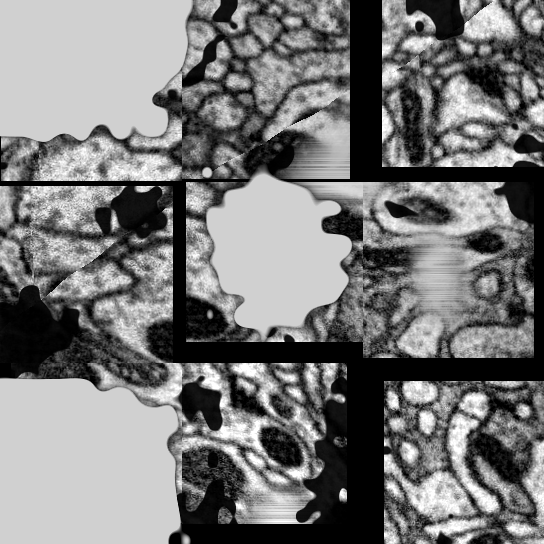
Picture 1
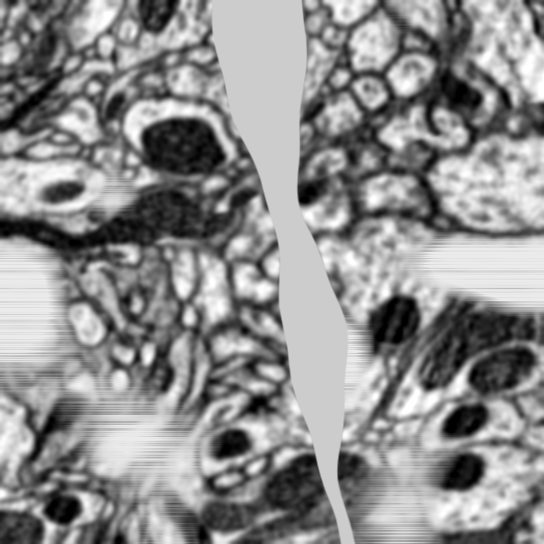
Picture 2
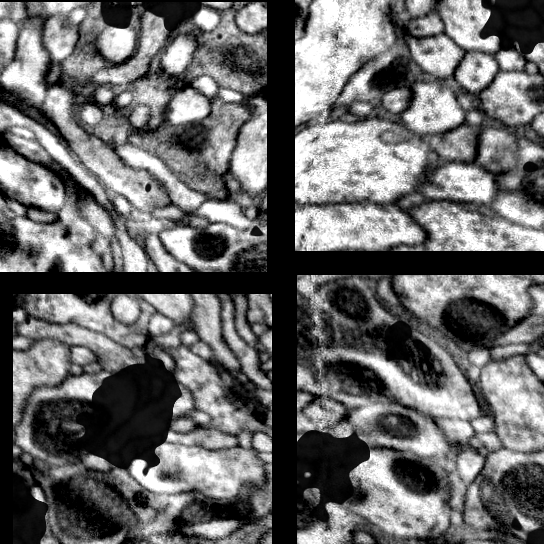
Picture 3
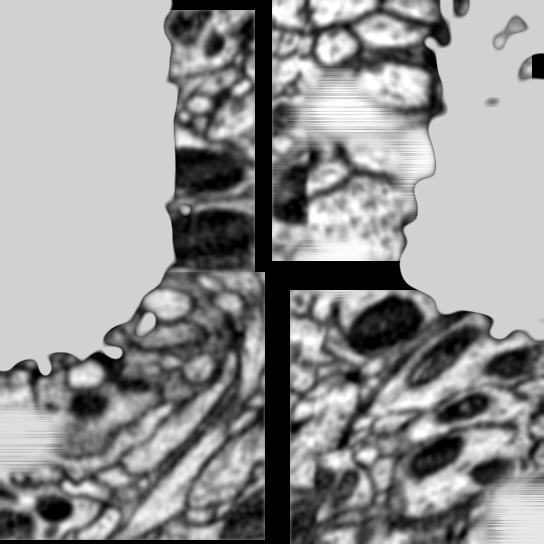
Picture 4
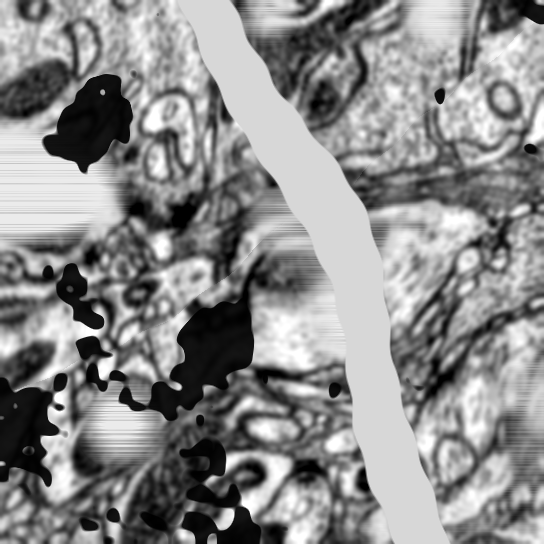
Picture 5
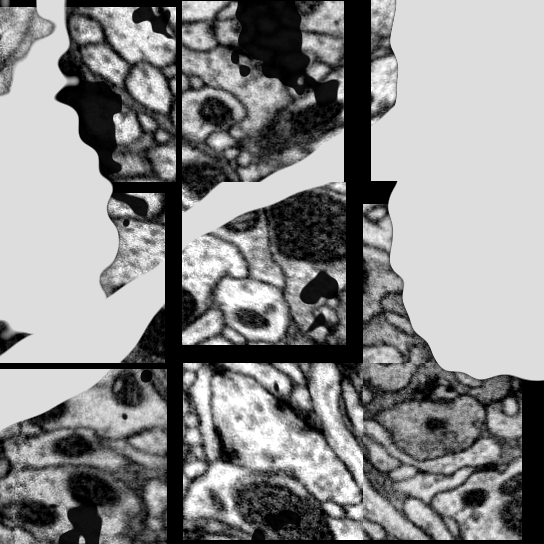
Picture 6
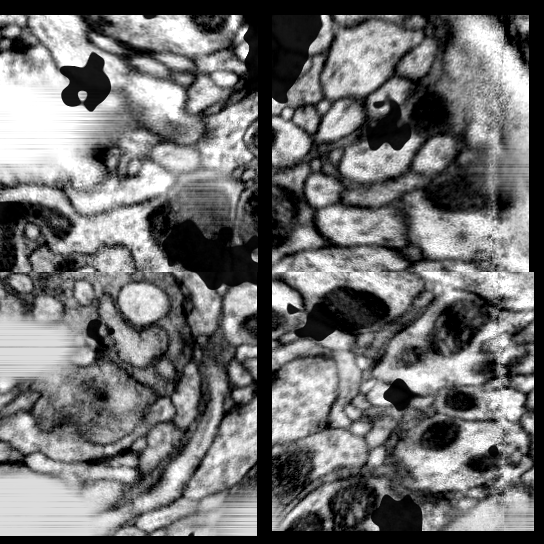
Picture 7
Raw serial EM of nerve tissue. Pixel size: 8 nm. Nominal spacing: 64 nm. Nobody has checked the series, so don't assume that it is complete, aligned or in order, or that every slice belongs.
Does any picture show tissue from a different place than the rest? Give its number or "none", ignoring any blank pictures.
5

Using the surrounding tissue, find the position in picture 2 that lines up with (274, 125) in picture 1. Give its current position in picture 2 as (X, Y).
(234, 138)

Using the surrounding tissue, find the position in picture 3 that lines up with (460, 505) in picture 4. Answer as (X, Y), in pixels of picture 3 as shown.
(376, 525)

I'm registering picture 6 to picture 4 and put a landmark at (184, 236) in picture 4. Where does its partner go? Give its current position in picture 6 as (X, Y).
(328, 222)

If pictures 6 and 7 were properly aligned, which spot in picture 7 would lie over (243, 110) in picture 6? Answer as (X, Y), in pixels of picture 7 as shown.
(248, 133)

